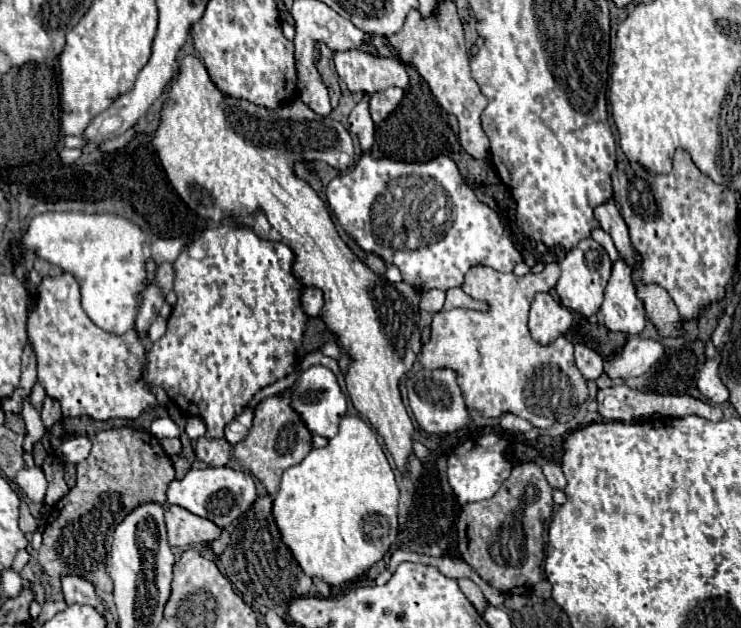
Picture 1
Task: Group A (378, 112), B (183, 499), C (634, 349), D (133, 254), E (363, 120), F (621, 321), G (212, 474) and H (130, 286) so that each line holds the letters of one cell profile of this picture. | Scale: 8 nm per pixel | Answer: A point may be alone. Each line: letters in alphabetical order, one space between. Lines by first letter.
A
B G
C
D H
E
F

